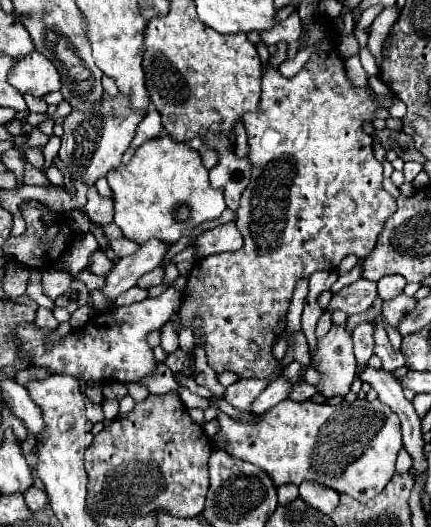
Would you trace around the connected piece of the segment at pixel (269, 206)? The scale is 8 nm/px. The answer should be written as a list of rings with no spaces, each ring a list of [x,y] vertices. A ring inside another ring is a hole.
[[[315,18],[301,26],[301,38],[307,34],[307,46],[317,46],[317,50],[293,78],[285,78],[279,68],[263,64],[259,110],[245,114],[251,182],[241,196],[235,220],[243,236],[243,248],[195,262],[179,310],[183,328],[205,330],[209,366],[215,372],[231,370],[241,378],[263,380],[279,366],[271,356],[271,348],[285,330],[285,316],[295,282],[309,278],[317,270],[337,270],[339,262],[349,254],[367,258],[375,248],[385,220],[397,208],[395,198],[383,190],[383,166],[373,156],[373,138],[363,130],[365,122],[375,120],[377,108],[389,108],[393,104],[395,94],[371,96],[369,88],[351,84],[345,74],[345,62],[337,52],[337,36],[329,34],[333,28],[327,20]]]

